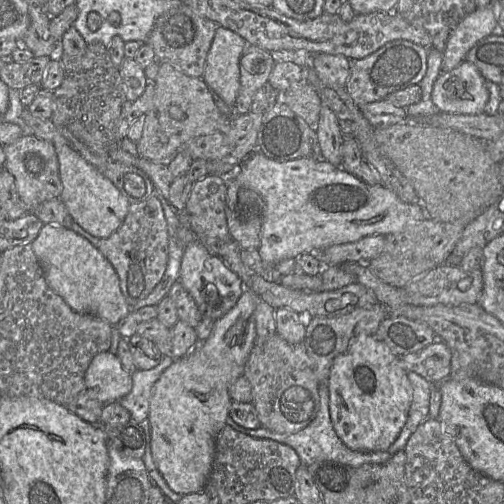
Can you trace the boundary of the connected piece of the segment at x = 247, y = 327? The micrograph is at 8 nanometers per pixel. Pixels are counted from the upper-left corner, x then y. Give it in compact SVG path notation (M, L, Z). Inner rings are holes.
M245 289L242 295L239 297L235 306L228 311L225 315L220 317L215 321L214 327L210 336L204 341L197 341L197 346L192 349L187 355L175 359L173 363L165 369L160 375L159 379L156 381L152 388L151 398L149 403L149 414L148 421L150 426L150 447L153 462L157 470L162 475L163 479L169 486L171 490L175 493L181 495L189 495L192 493L202 493L209 479L210 473L212 471L212 465L214 462L215 452L216 452L216 439L221 432L221 430L226 425L226 418L229 415L229 410L232 404L232 400L229 395L230 385L236 381L240 376L243 376L245 364L249 358L250 352L255 344L256 339L256 325L254 318L254 311L261 298L255 294L253 291Z

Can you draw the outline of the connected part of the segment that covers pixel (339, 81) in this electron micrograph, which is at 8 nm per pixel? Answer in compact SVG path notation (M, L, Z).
M317 53L311 56L310 65L325 85L345 87L350 72L350 60L345 56Z

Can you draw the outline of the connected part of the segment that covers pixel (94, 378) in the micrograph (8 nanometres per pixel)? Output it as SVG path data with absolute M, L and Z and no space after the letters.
M107 352L97 354L84 376L86 390L94 391L103 405L119 401L132 388L131 373L127 372L119 358Z

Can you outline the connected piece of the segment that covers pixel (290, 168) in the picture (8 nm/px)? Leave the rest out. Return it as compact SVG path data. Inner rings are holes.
M259 150L253 152L233 174L238 183L257 192L265 202L261 228L261 241L257 249L263 263L262 277L269 280L270 271L276 264L296 259L304 253L316 253L328 246L355 242L371 235L388 236L398 233L426 218L424 205L408 204L384 184L368 185L340 167L325 161L296 158L284 162L268 158Z

